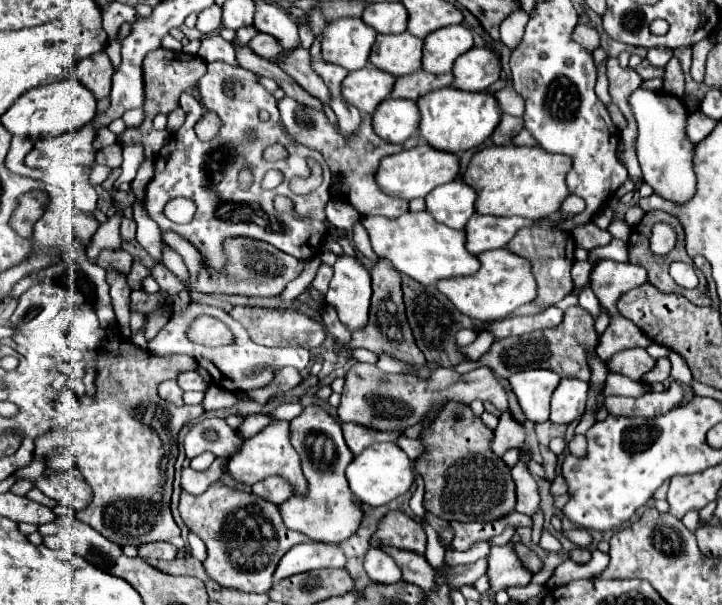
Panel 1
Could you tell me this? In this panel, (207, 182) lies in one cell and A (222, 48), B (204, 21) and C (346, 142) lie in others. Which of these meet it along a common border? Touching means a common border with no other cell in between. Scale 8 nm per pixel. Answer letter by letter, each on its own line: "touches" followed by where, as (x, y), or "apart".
A: touches (222, 60)
B: apart
C: touches (285, 126)

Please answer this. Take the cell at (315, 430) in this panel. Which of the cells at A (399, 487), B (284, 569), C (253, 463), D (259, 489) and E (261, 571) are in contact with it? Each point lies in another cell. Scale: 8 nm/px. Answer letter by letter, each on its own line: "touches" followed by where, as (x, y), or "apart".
A: touches (349, 484)
B: touches (326, 542)
C: touches (299, 461)
D: touches (287, 499)
E: touches (292, 529)

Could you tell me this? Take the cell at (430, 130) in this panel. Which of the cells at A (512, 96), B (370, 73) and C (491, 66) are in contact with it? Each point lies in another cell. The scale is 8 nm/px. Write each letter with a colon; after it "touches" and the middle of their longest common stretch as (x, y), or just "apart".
A: touches (498, 103)
B: apart
C: touches (467, 90)

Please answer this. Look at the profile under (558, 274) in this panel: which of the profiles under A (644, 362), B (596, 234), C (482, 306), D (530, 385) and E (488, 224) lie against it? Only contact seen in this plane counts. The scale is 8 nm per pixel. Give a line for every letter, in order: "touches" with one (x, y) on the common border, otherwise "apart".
A: apart
B: touches (573, 238)
C: touches (530, 268)
D: apart
E: touches (518, 231)

